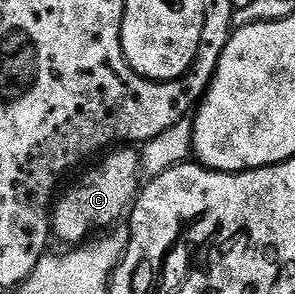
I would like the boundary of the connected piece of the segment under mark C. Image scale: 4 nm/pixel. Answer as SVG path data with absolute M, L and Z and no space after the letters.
M120 147L109 152L104 159L101 165L94 166L64 198L61 196L55 202L50 213L50 229L55 240L57 237L60 241L69 241L67 244L75 247L89 240L97 231L107 230L104 228L114 224L123 213L125 216L130 202L138 192L136 175L140 175L142 171L140 158L135 148Z

